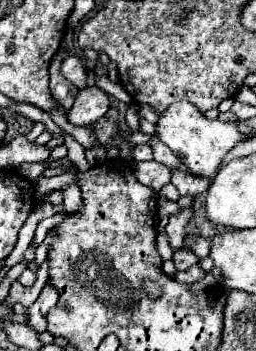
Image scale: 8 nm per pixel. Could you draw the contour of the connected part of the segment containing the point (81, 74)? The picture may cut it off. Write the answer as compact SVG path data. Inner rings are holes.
M66 54L60 70L62 70L62 76L64 76L68 82L72 82L72 84L78 86L78 88L86 88L86 70L84 70L84 64L82 64L78 58Z

